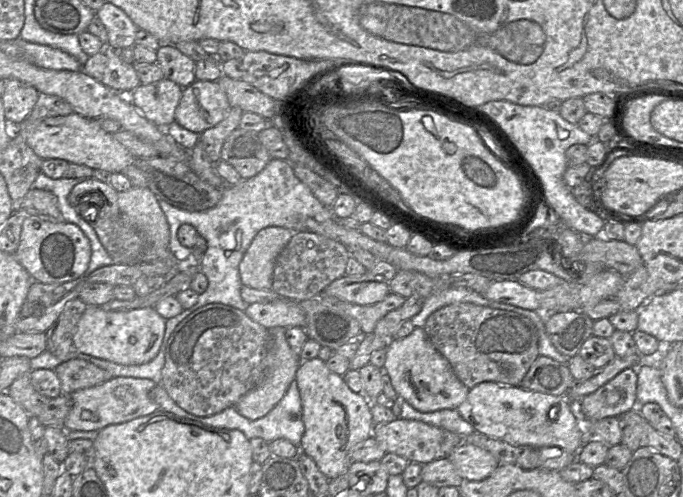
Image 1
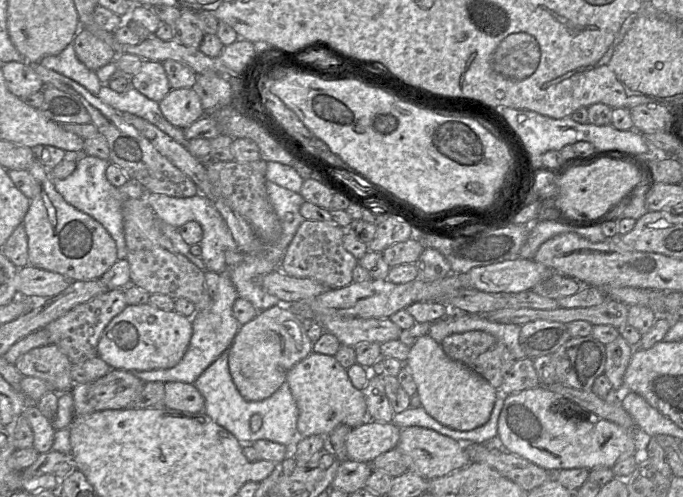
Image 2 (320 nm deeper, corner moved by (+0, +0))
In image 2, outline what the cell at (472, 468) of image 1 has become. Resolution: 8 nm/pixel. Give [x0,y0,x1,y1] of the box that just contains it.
[396,426,471,480]

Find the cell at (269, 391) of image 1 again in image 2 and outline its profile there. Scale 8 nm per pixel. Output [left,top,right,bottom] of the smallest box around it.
[228,305,313,401]

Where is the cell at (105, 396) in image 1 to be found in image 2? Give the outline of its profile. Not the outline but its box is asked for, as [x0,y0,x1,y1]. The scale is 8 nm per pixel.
[164,382,205,413]

